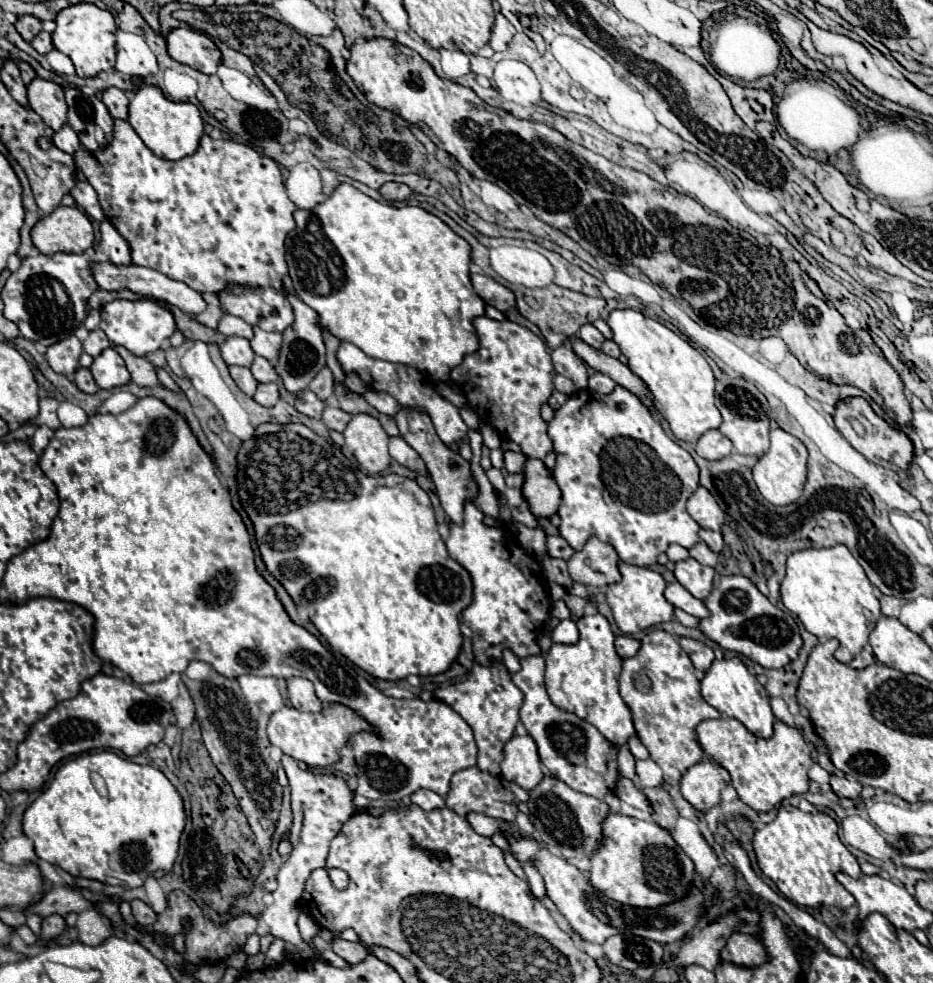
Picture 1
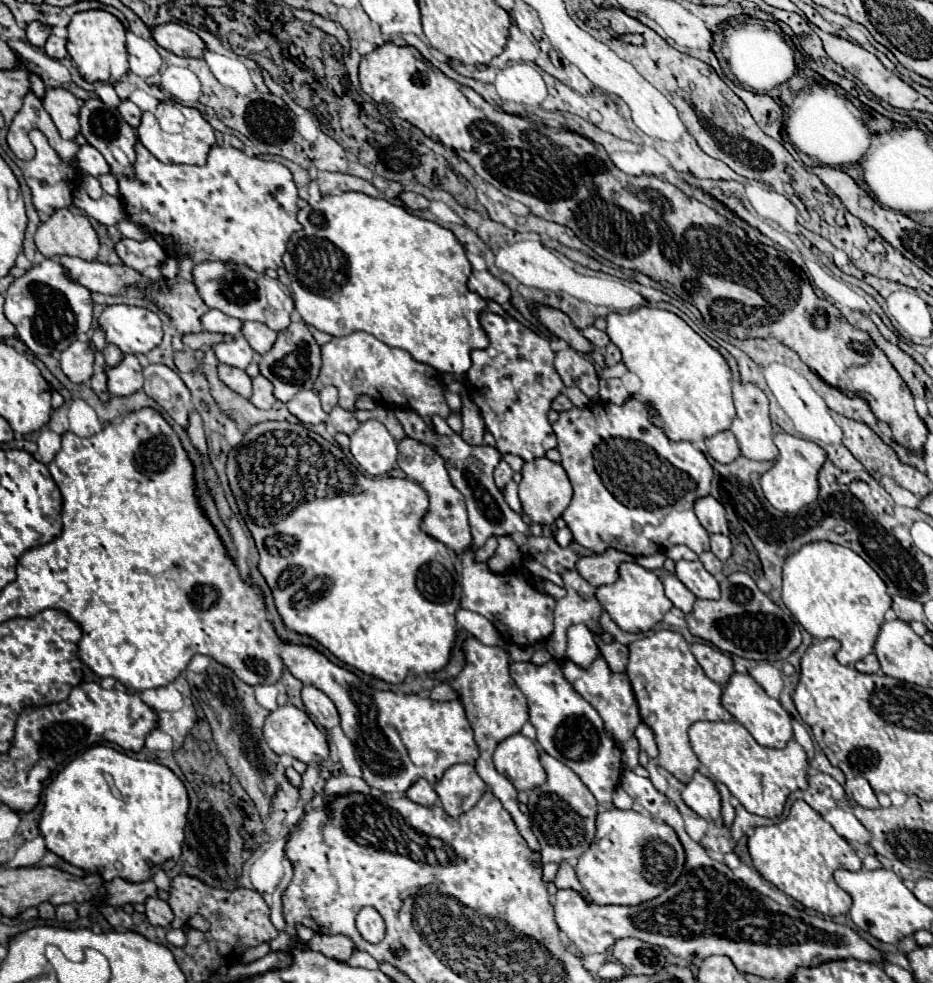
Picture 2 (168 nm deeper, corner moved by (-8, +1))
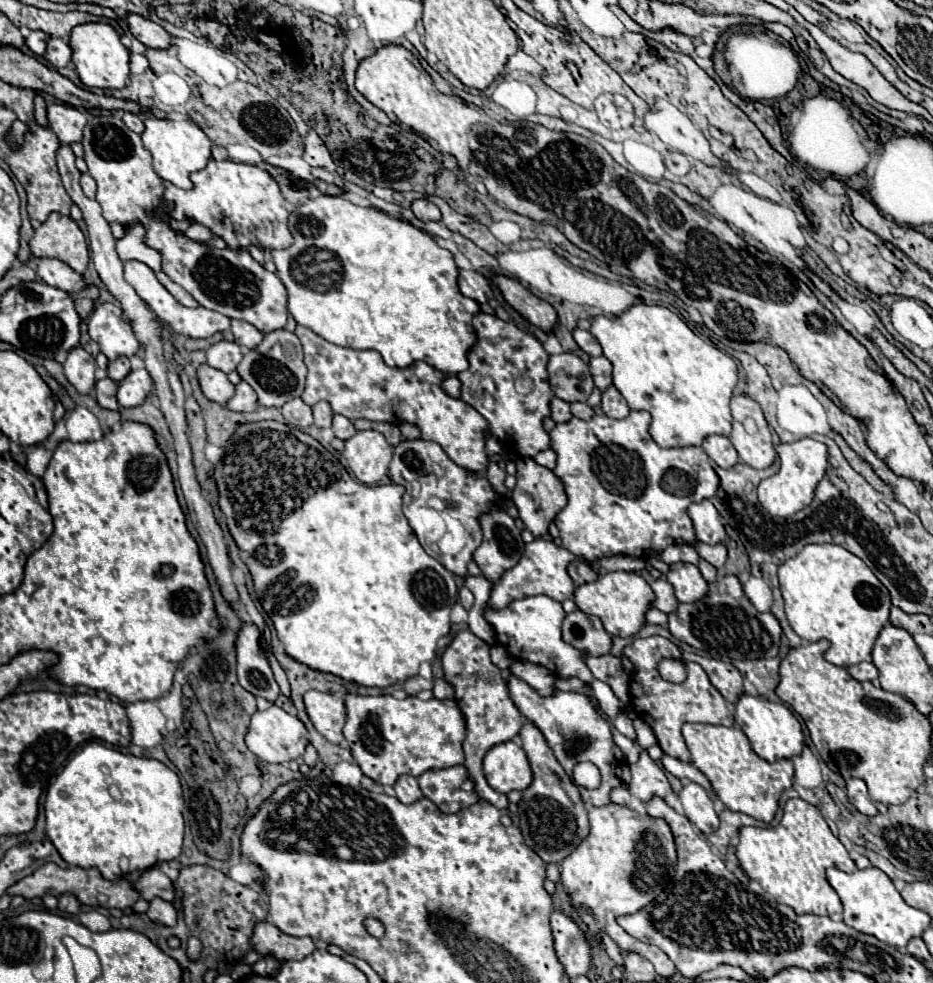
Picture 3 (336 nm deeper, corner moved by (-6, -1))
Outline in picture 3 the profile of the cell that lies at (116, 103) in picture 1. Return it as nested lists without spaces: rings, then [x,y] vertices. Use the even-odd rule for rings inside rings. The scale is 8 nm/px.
[[[124,112],[122,120],[124,120],[124,124],[126,124],[126,126],[128,126],[132,132],[136,132],[136,134],[142,134],[142,132],[144,132],[144,122],[142,122],[142,118],[140,118],[138,114]]]

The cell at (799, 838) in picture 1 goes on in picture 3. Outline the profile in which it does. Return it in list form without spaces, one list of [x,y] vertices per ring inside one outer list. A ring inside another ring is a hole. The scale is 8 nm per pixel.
[[[800,798],[786,802],[784,816],[778,826],[772,828],[740,828],[740,842],[736,846],[736,858],[740,868],[756,880],[776,902],[790,906],[796,914],[820,914],[832,916],[842,912],[838,896],[830,892],[826,884],[826,868],[834,866],[842,872],[854,872],[856,864],[848,856],[842,842],[830,832],[820,810]]]

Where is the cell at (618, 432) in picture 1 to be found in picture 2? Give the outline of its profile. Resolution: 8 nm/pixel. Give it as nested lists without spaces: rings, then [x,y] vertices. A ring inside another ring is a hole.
[[[628,398],[624,404],[612,402],[592,402],[582,408],[570,408],[560,412],[560,418],[552,424],[558,436],[558,450],[562,454],[562,466],[572,482],[574,496],[570,506],[564,510],[562,518],[572,530],[574,542],[592,552],[604,552],[606,548],[616,548],[626,554],[648,556],[656,552],[666,552],[676,544],[692,548],[702,554],[710,548],[710,536],[700,526],[692,506],[698,498],[710,494],[712,466],[706,456],[694,448],[690,442],[672,442],[664,430],[652,422],[656,410],[636,398]]]

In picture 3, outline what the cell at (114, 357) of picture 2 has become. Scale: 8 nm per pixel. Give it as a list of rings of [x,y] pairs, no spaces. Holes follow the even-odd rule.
[[[120,356],[118,360],[110,362],[108,364],[108,376],[114,380],[114,382],[120,382],[124,380],[124,376],[130,372],[130,360],[126,356]]]

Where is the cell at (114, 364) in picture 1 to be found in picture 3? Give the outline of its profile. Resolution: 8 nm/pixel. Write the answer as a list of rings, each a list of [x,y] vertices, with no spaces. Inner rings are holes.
[[[146,368],[132,370],[120,384],[118,384],[118,404],[124,408],[134,408],[144,404],[148,392],[154,388],[154,382]]]

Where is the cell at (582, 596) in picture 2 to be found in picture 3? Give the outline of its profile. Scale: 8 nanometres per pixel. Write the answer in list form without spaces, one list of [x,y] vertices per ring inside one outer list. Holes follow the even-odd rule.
[[[578,610],[564,618],[562,638],[588,656],[602,656],[612,648],[612,636],[602,628],[602,624],[598,624],[594,616],[586,616]]]

